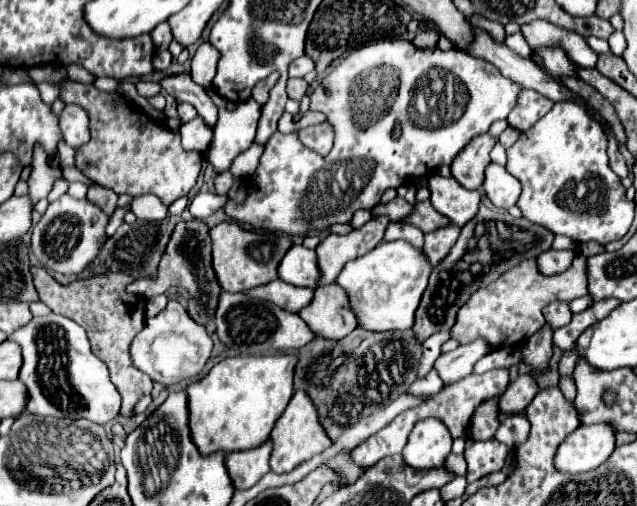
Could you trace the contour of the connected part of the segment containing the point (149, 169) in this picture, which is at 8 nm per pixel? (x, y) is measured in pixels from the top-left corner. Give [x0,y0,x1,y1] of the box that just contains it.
[59,79,203,205]

